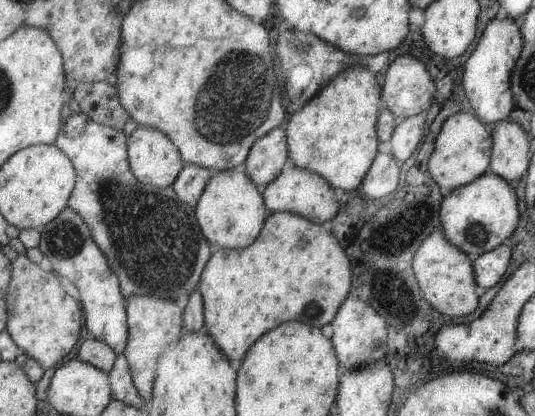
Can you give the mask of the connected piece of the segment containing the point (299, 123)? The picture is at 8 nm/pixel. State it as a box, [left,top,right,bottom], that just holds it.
[284,64,380,193]

